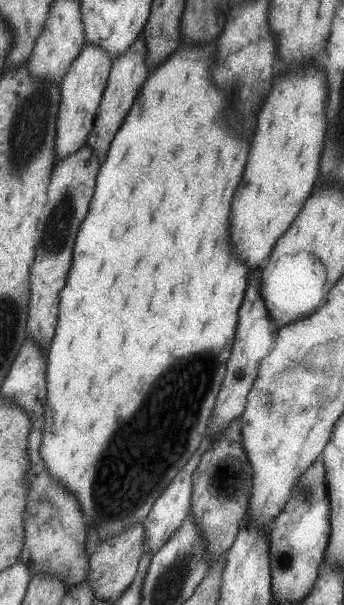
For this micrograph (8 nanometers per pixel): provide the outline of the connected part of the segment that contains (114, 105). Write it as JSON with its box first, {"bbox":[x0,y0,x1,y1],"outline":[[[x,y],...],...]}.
{"bbox":[84,34,149,158],"outline":[[[140,34],[131,43],[131,46],[123,54],[113,59],[110,64],[106,85],[100,96],[93,126],[84,142],[87,147],[90,147],[96,157],[101,158],[101,156],[105,156],[111,138],[119,130],[119,126],[121,126],[121,122],[123,122],[123,118],[125,118],[131,102],[135,100],[141,84],[143,84],[145,78],[149,75],[149,70],[144,61],[145,55],[146,46]]]}

